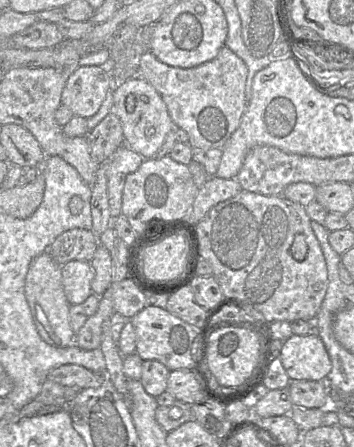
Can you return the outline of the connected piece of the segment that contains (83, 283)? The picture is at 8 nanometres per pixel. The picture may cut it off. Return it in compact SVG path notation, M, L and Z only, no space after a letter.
M69 261L61 265L64 294L70 305L81 305L91 294L94 272L90 262Z

